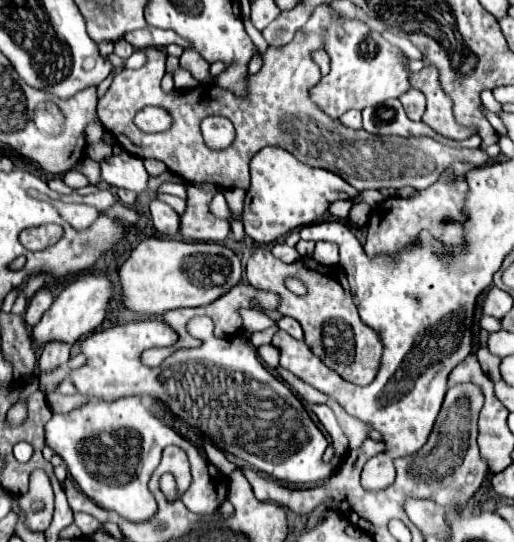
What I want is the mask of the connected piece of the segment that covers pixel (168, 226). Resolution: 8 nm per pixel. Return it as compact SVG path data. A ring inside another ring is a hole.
M154 199L150 203L150 215L152 215L152 223L154 223L154 227L156 227L156 231L160 235L164 235L164 237L176 237L180 233L180 217L166 203Z

